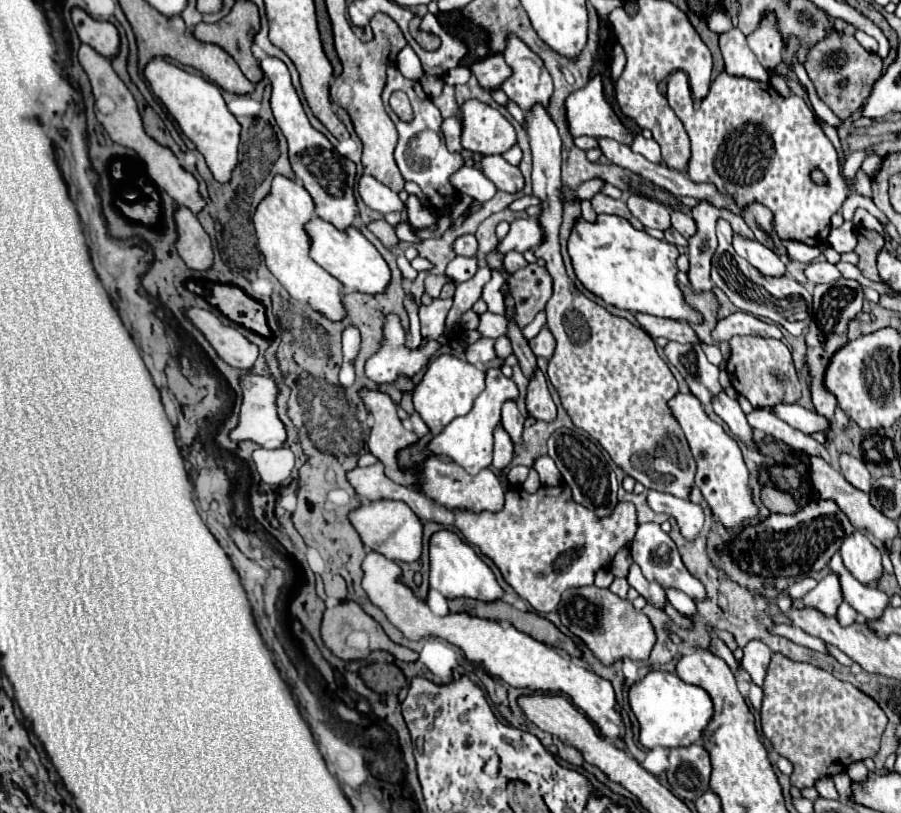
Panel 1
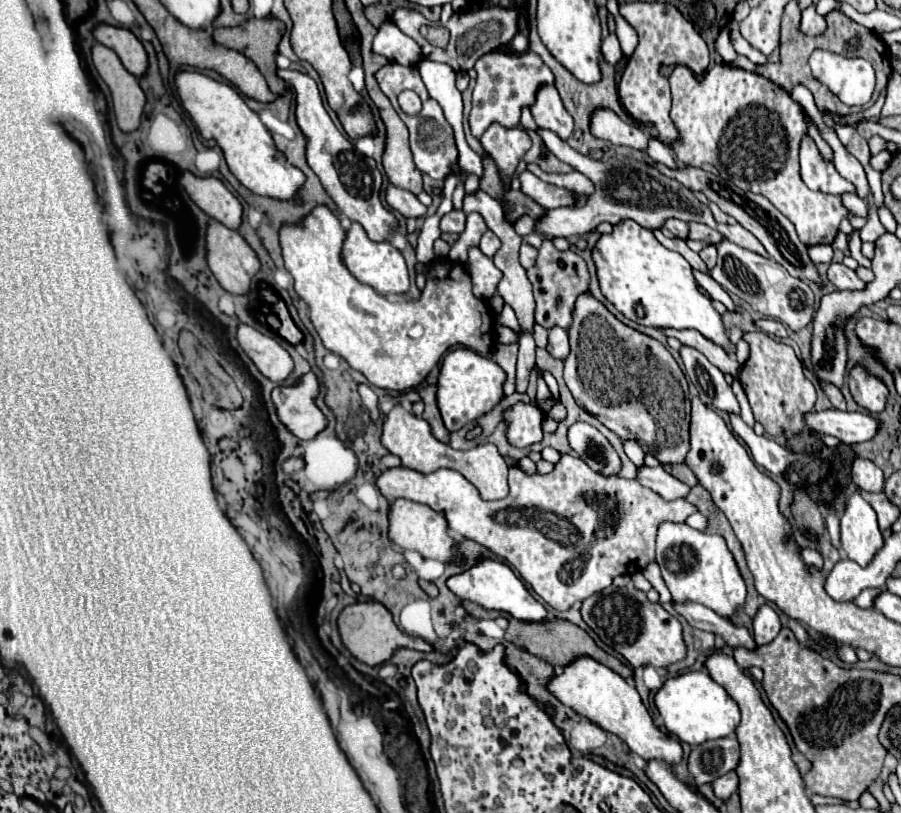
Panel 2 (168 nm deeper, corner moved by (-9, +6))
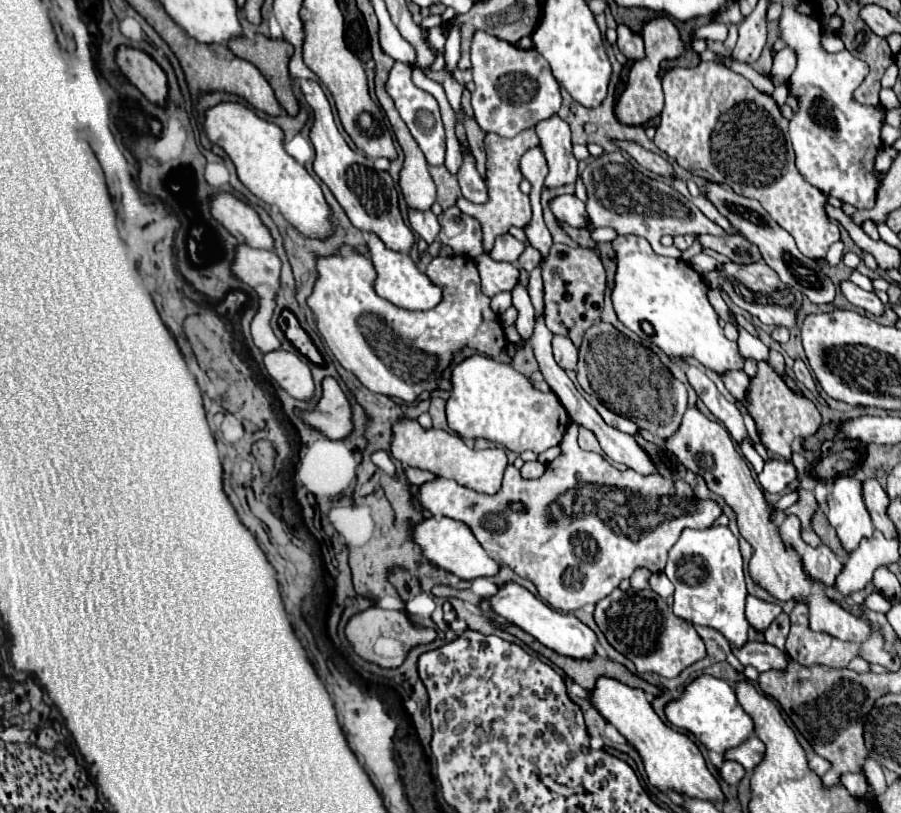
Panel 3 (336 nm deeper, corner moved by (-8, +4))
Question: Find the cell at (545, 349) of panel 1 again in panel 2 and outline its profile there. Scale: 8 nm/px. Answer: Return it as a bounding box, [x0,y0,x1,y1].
[548,327,568,359]

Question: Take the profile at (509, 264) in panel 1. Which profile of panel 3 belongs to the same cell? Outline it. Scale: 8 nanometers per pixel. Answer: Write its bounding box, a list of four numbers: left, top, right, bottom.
[519,245,541,273]

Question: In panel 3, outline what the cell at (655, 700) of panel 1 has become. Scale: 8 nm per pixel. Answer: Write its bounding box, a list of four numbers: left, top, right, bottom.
[665,675,753,755]

